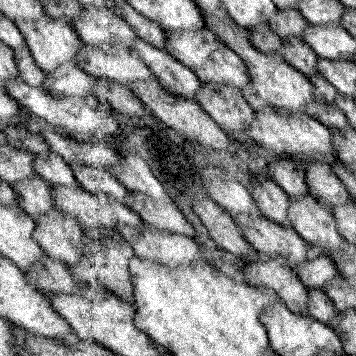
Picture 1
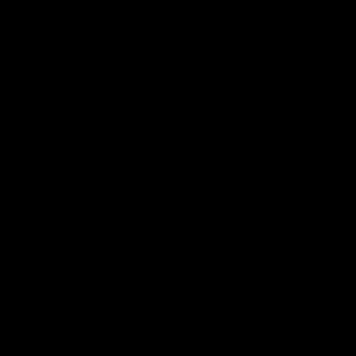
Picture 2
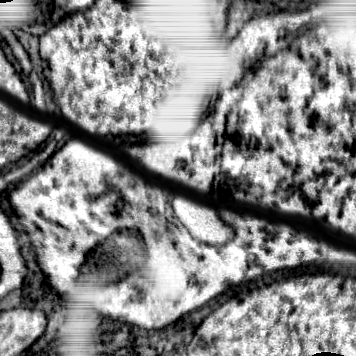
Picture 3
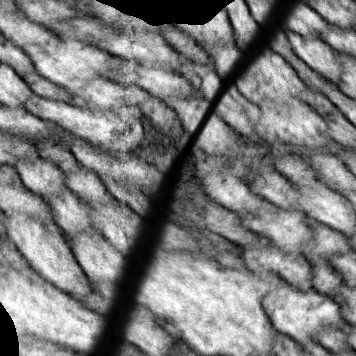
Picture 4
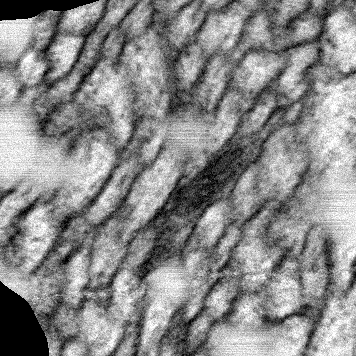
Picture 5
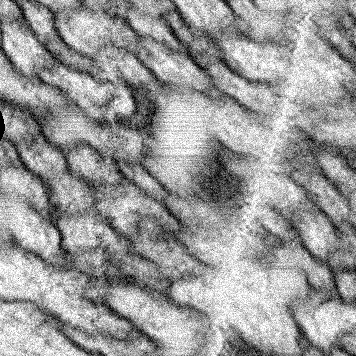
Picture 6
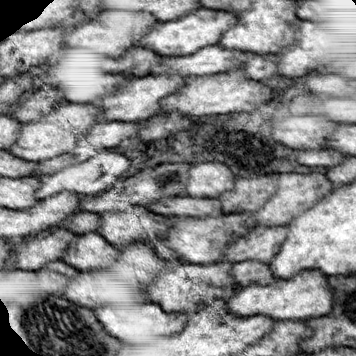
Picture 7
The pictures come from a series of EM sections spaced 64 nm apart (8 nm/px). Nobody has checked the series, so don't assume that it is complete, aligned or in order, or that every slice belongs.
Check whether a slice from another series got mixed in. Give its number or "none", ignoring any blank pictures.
3

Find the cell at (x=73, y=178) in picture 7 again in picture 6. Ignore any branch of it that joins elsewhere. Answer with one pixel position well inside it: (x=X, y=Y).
(x=100, y=103)

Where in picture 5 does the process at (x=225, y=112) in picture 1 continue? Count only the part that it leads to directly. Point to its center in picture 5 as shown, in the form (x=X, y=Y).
(x=151, y=135)

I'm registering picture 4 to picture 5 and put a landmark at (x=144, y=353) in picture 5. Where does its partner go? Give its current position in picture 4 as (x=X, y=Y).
(x=47, y=109)

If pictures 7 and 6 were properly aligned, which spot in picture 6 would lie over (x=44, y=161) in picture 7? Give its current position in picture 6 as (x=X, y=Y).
(x=74, y=53)

